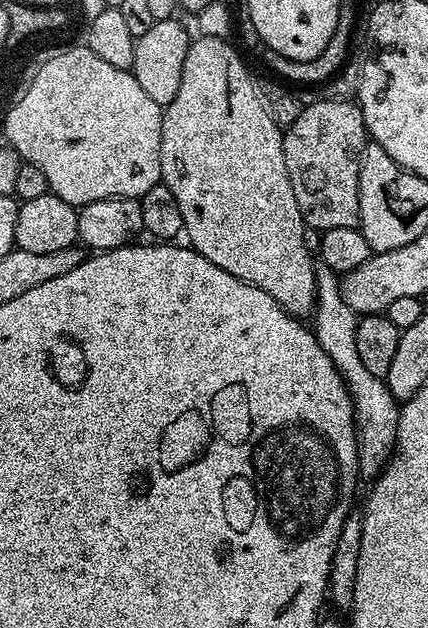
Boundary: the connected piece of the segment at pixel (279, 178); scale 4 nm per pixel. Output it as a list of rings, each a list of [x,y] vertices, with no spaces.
[[[195,37],[188,48],[188,56],[184,56],[184,76],[180,76],[180,92],[176,92],[176,100],[172,100],[164,108],[162,116],[162,139],[160,140],[160,168],[162,169],[161,185],[176,196],[176,205],[180,207],[182,229],[189,245],[200,256],[204,256],[216,268],[224,268],[232,276],[268,292],[281,304],[286,311],[299,320],[306,320],[314,313],[314,301],[318,298],[316,258],[311,247],[306,244],[308,229],[302,220],[302,213],[296,204],[296,192],[292,192],[292,180],[288,180],[288,168],[284,164],[284,148],[282,147],[283,131],[270,115],[269,109],[258,96],[255,79],[250,79],[242,58],[230,47],[231,43],[225,38]]]

